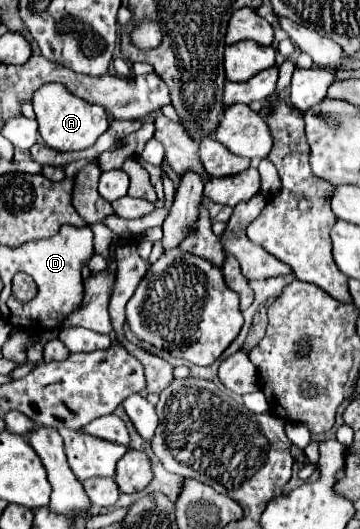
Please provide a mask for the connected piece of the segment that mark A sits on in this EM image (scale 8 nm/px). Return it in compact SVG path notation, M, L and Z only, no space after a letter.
M41 85L33 97L33 109L39 123L39 135L55 151L81 151L91 147L109 127L105 109L79 97L71 97L61 85Z

